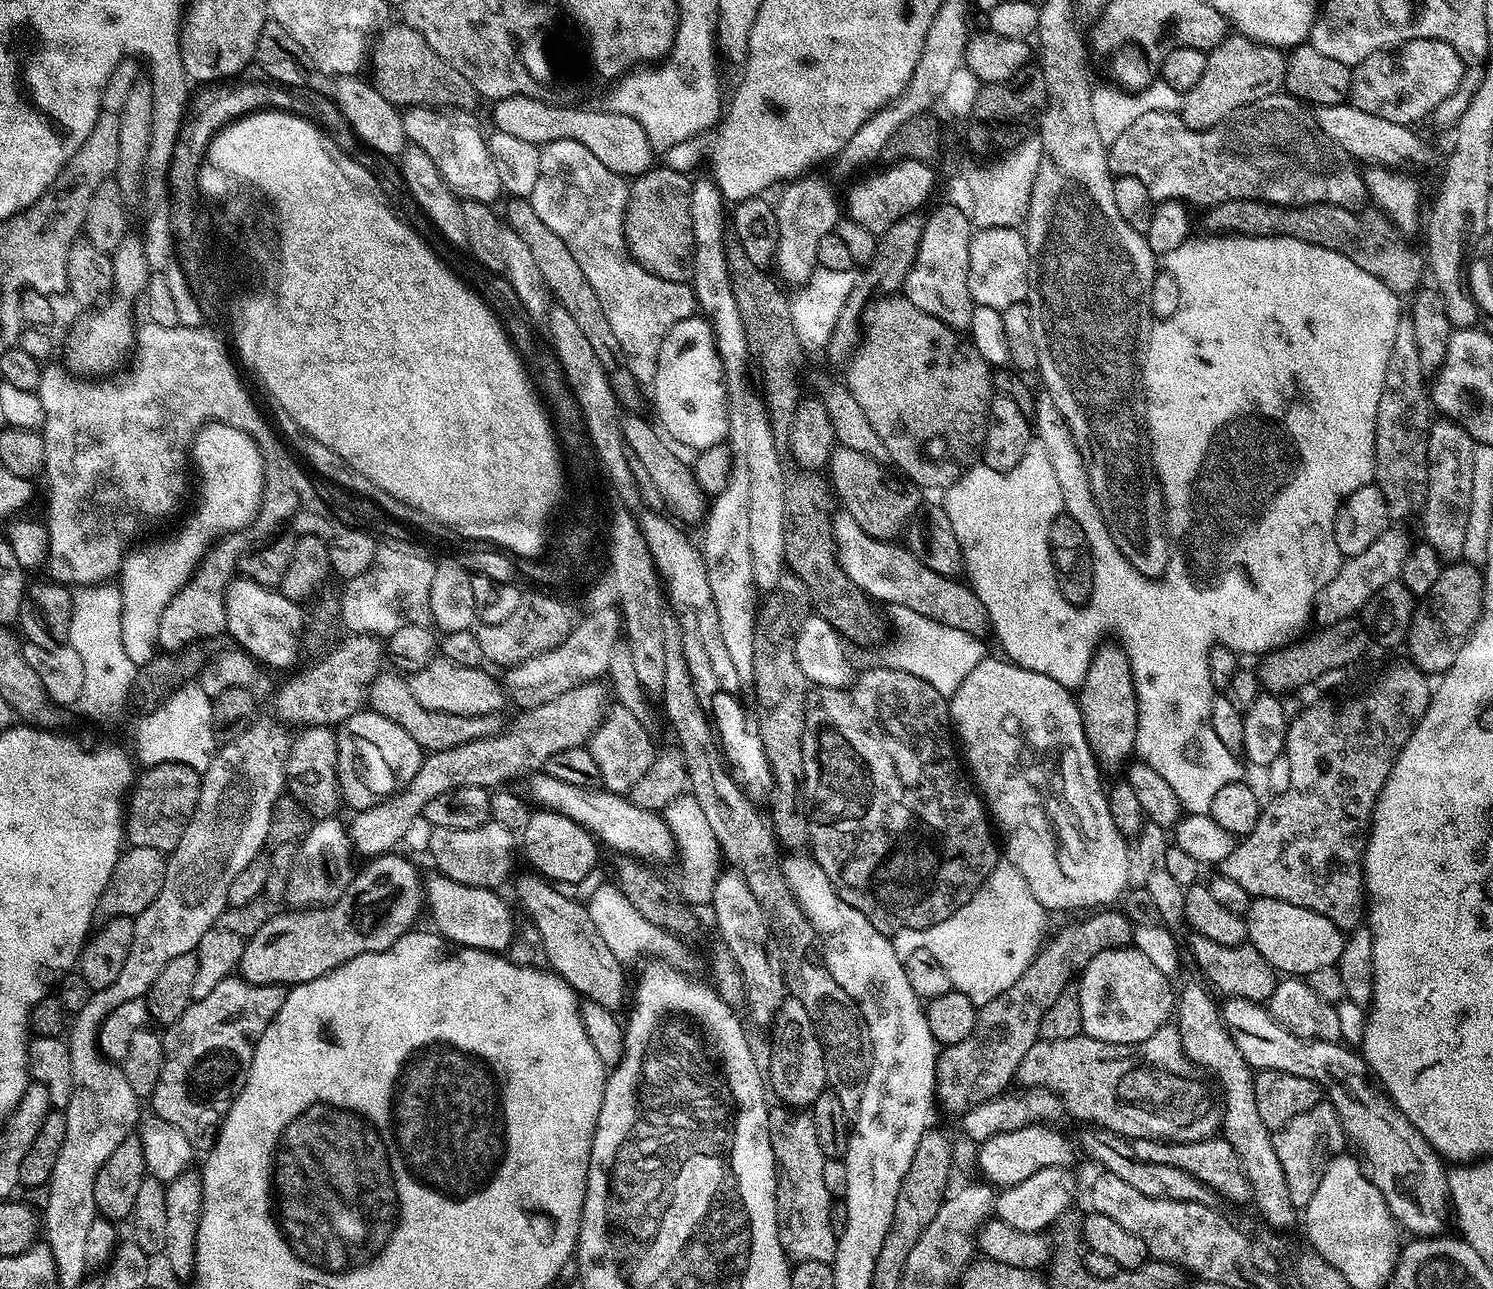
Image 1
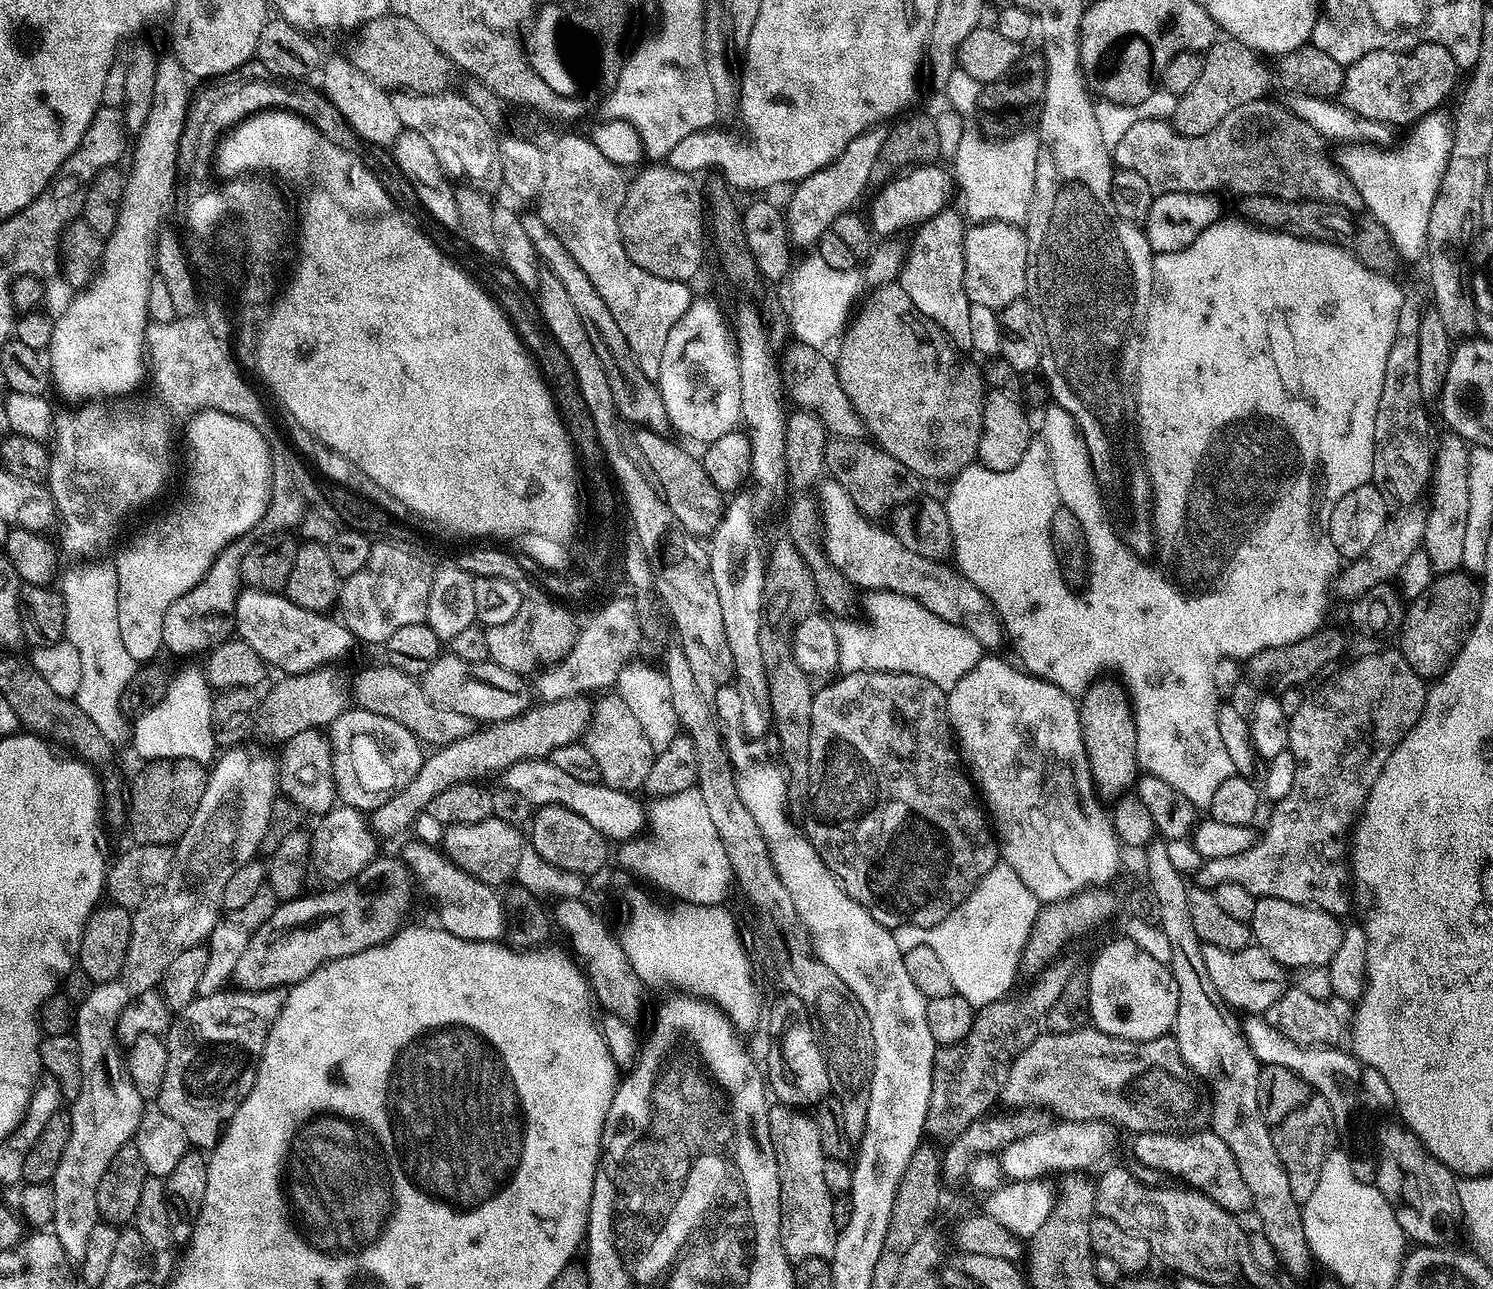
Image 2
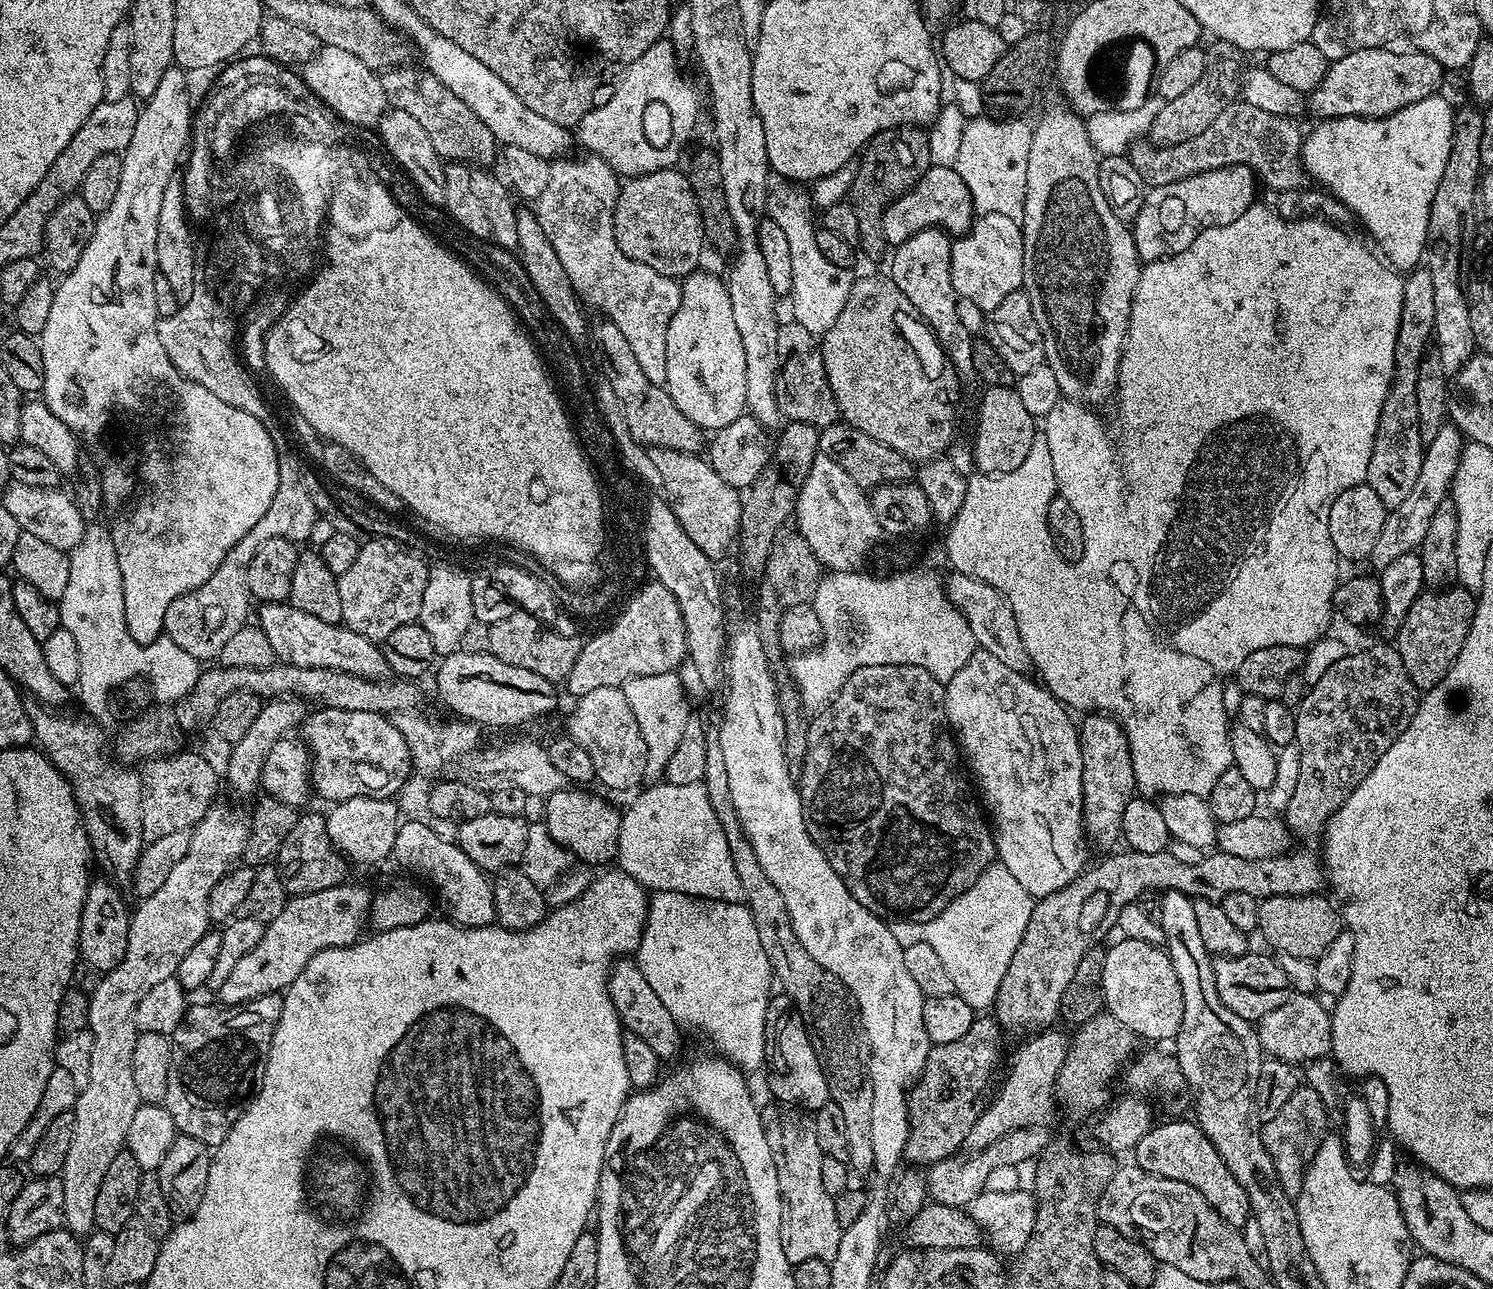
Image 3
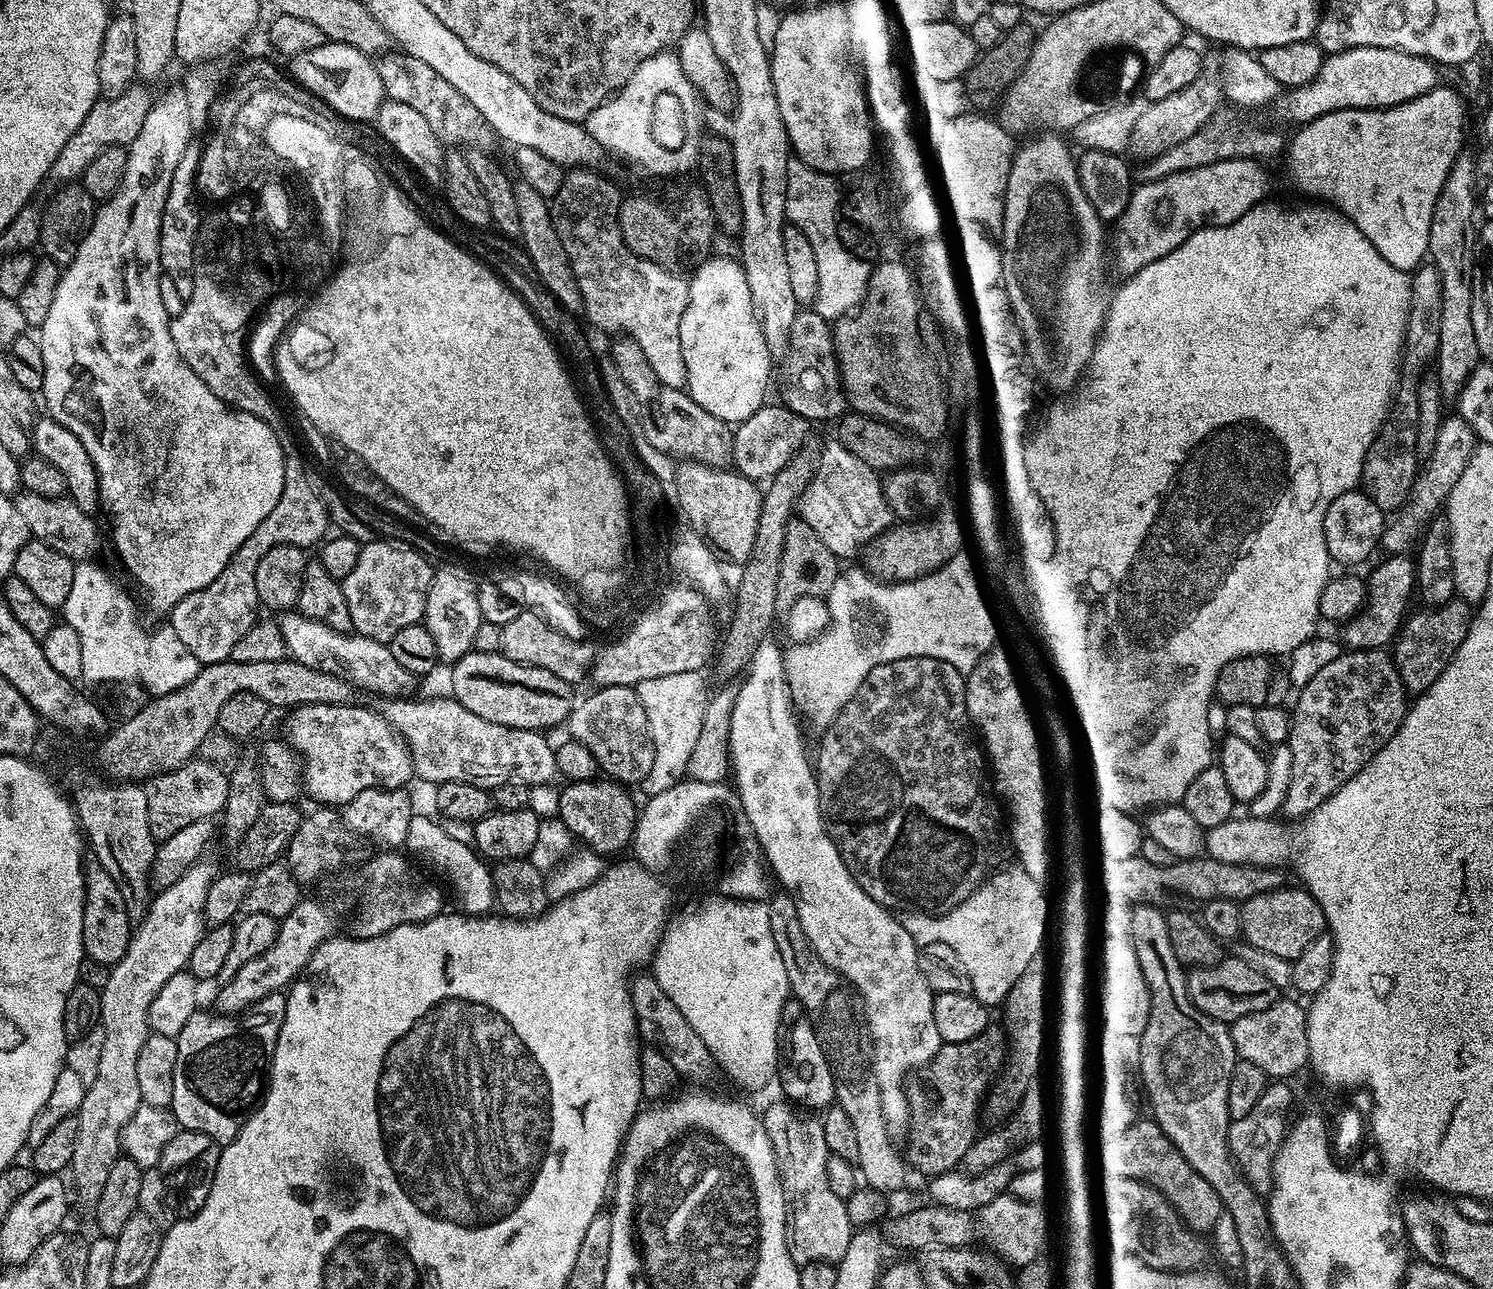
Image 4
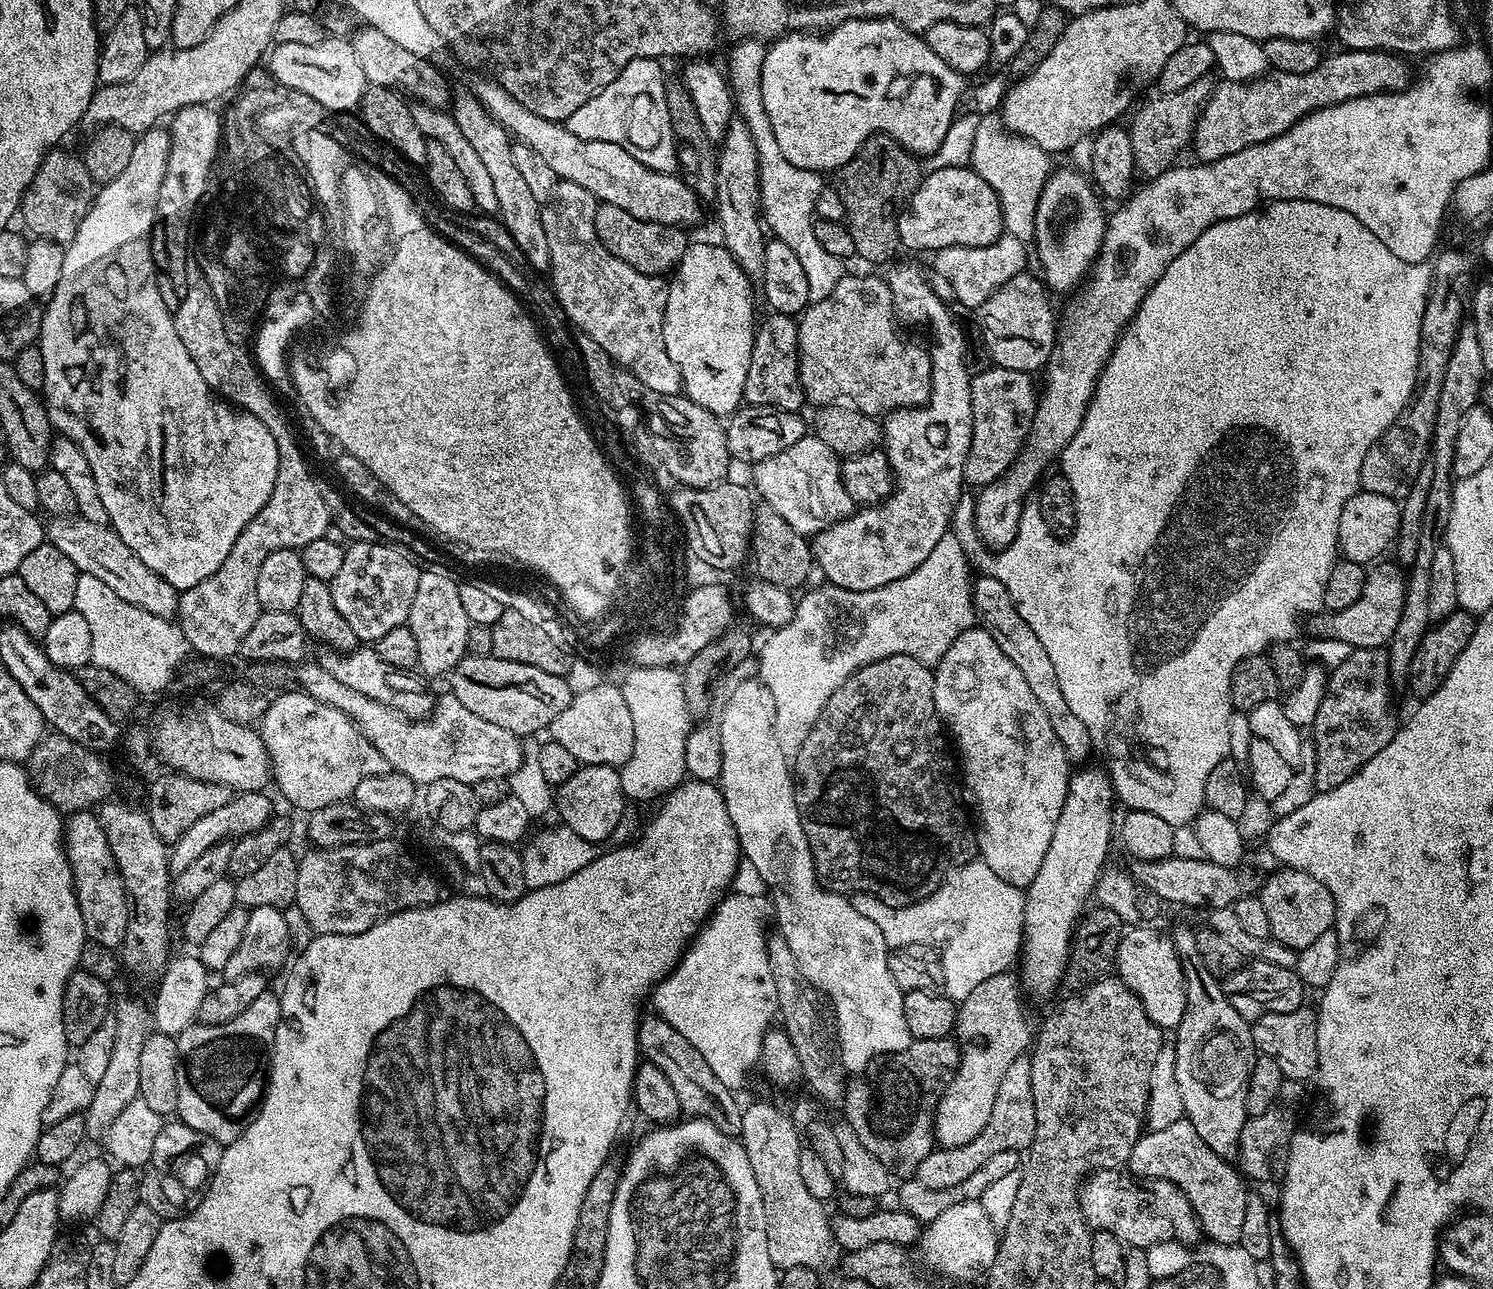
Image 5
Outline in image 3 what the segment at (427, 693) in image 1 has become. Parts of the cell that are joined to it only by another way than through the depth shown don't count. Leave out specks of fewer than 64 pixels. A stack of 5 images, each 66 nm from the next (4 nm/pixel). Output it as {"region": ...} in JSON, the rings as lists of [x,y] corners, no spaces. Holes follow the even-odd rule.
{"region":[[[461,650],[443,657],[444,665],[436,676],[436,688],[446,707],[457,717],[488,728],[516,728],[539,716],[548,716],[556,708],[557,685],[534,670],[522,670],[502,662],[487,650]]]}

